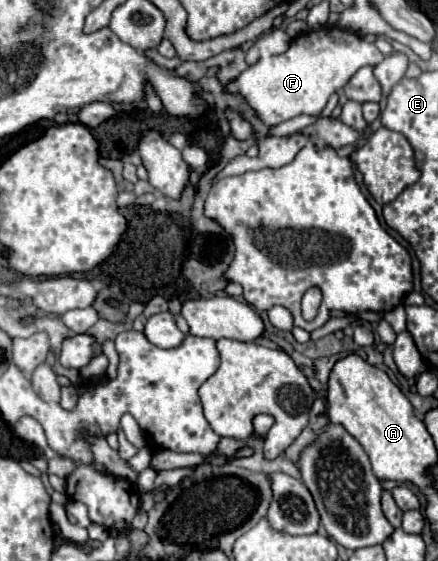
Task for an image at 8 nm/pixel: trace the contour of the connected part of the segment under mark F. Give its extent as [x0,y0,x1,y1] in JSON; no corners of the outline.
[228,26,382,124]

